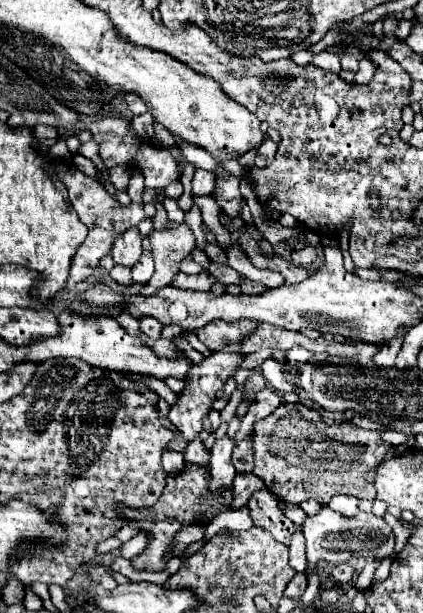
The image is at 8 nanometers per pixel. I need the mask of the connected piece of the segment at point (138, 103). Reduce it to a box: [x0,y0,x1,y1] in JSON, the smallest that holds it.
[126,93,148,115]

